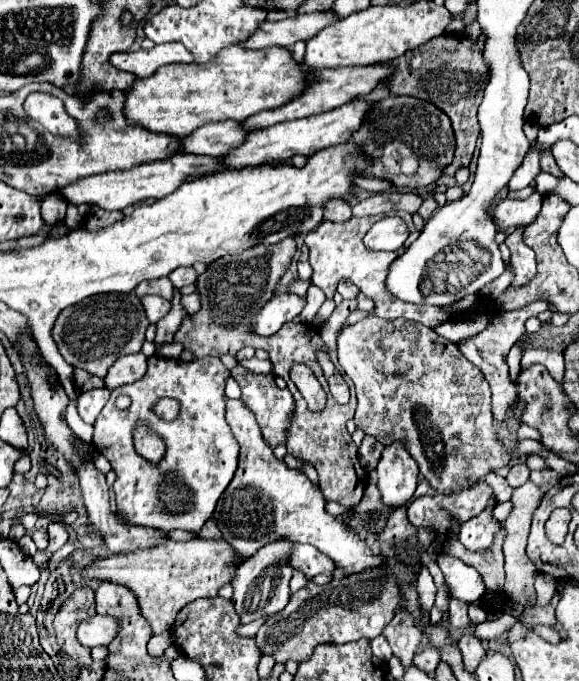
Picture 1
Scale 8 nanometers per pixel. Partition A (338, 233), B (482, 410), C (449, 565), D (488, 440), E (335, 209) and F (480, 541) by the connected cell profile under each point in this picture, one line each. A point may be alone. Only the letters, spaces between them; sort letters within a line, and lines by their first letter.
A
B D
C
E
F

